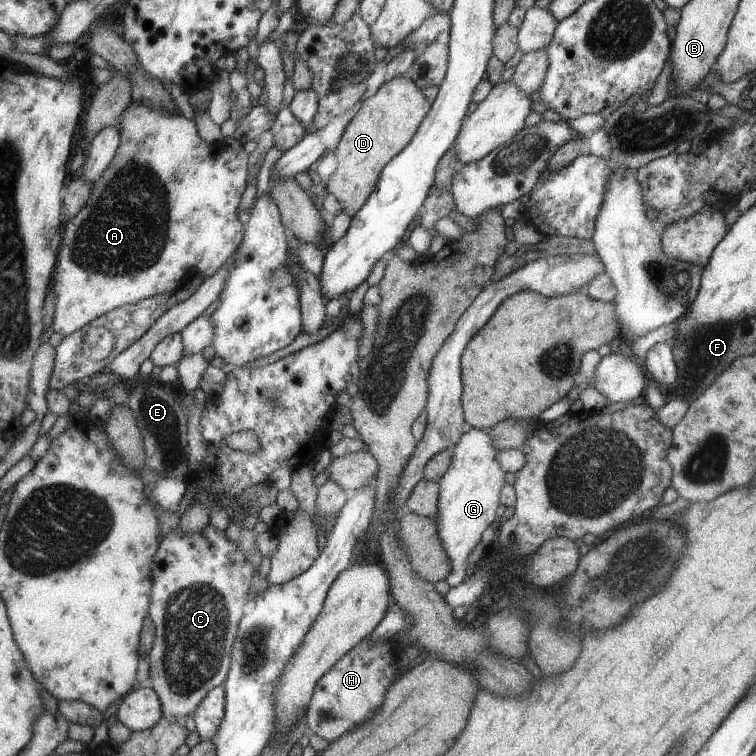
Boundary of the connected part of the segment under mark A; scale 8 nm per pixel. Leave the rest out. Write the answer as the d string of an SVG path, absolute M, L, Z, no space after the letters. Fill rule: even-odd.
M137 101L131 102L122 115L119 128L122 132L122 140L111 165L96 181L87 205L63 227L63 242L60 247L52 288L57 299L53 331L63 333L65 336L83 329L93 320L108 314L111 310L130 303L137 303L160 293L173 294L175 290L180 288L180 283L193 272L201 274L204 279L211 277L234 254L244 237L244 226L239 223L236 216L237 205L248 180L247 158L249 154L245 152L243 145L237 149L231 149L222 141L212 144L205 143L200 140L195 124L186 120L181 114L163 115L158 109L149 109Z

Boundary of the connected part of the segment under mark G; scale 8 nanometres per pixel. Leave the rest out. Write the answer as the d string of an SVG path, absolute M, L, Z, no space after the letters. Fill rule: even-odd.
M470 429L462 434L455 445L447 470L438 484L436 503L436 534L440 536L441 547L448 556L449 571L445 582L449 587L461 585L467 566L467 556L479 542L483 530L495 520L495 508L499 506L499 488L505 486L504 473L496 462L498 451L487 430Z

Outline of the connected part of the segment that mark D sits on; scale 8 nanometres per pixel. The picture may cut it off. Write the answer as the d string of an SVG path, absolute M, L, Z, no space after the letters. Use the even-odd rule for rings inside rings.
M403 75L384 80L375 93L364 96L359 110L333 151L337 168L326 185L326 192L337 199L342 211L352 216L361 209L375 189L384 167L412 141L413 134L429 110L429 104L421 96L419 88Z

